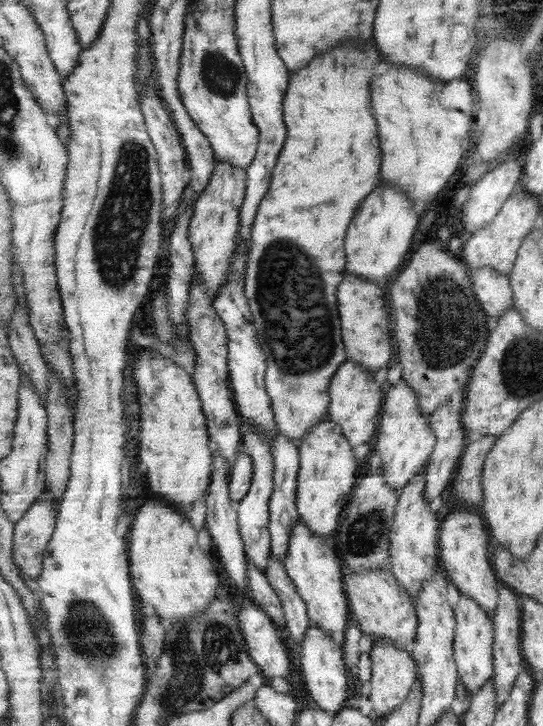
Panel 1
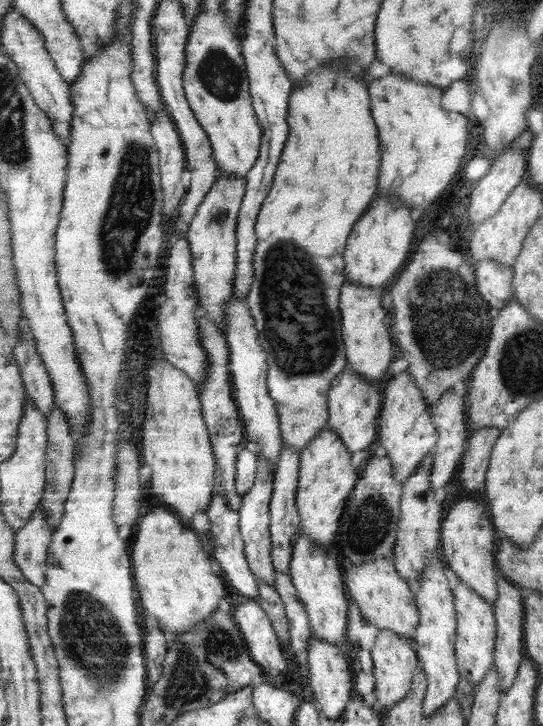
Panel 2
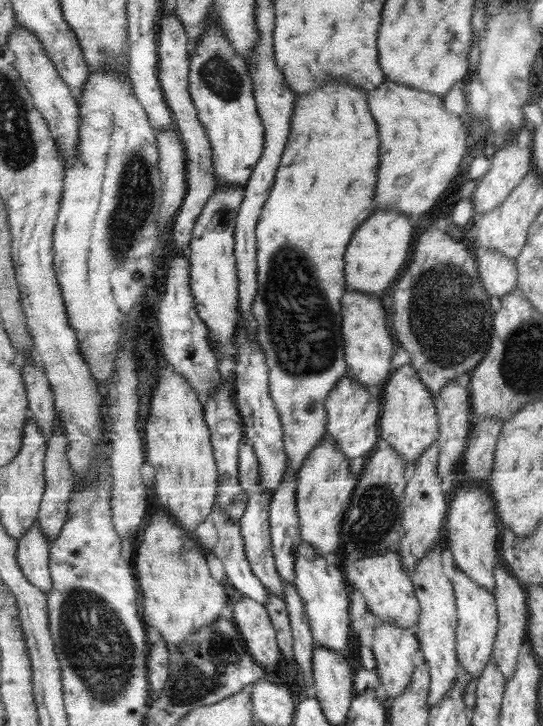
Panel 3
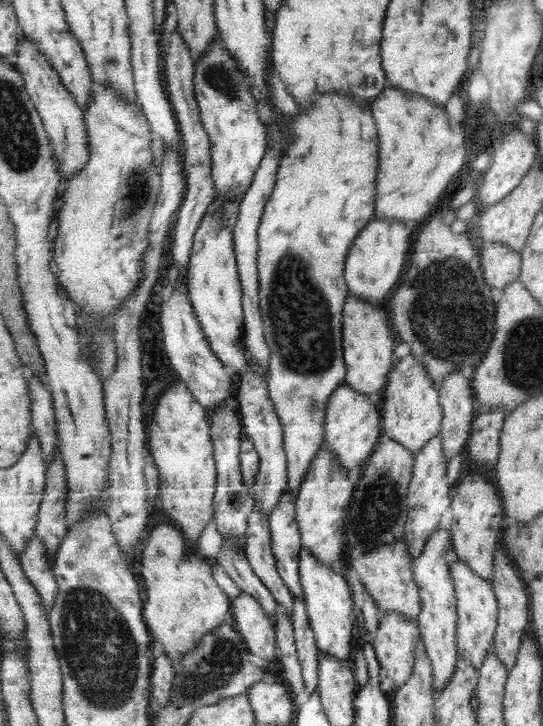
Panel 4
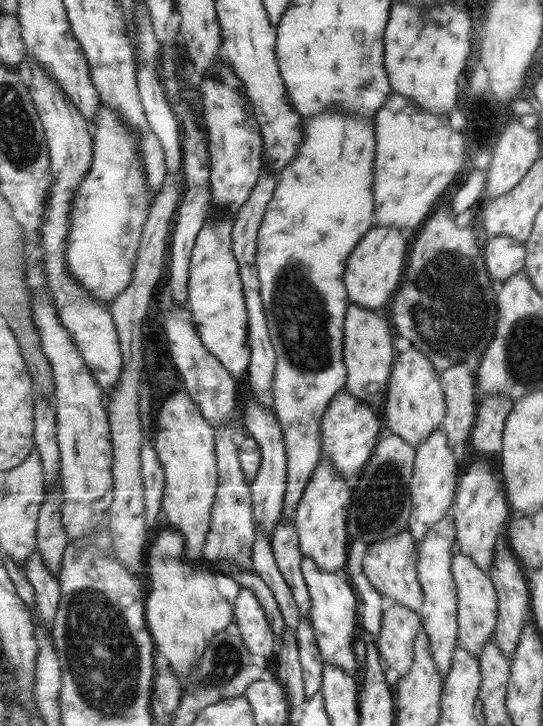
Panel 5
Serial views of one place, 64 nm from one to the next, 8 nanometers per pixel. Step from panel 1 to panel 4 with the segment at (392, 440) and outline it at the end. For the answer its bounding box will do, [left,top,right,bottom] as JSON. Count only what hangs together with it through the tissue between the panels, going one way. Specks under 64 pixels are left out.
[380,353,444,455]

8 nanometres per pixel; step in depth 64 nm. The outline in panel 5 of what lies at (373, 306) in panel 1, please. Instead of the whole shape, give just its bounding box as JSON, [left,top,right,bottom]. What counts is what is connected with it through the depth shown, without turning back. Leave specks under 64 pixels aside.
[344,302,395,408]

